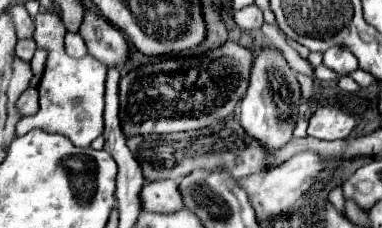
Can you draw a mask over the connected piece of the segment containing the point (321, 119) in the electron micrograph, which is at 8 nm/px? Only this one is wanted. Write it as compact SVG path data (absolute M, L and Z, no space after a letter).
M320 107L312 113L310 125L308 125L308 135L324 141L334 141L334 139L346 139L356 121L352 115L344 113L338 107Z

